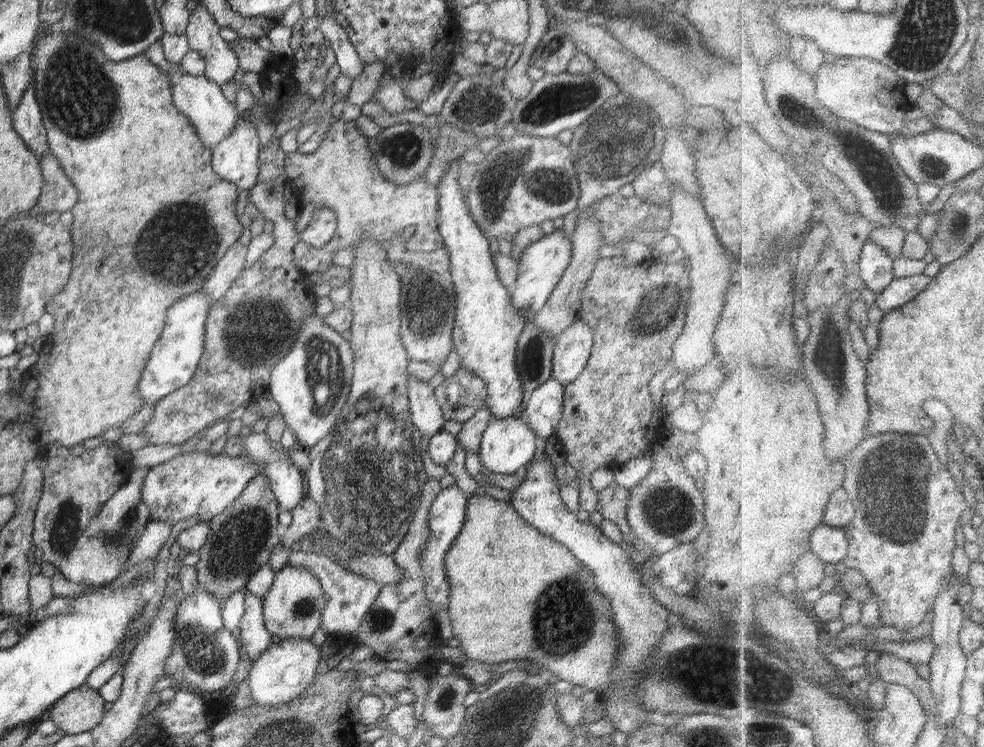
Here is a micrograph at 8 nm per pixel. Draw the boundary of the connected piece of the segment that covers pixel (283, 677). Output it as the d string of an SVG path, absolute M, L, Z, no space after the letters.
M282 638L279 642L272 642L266 652L252 664L247 680L255 704L260 706L276 706L286 704L300 694L304 694L316 676L316 668L321 662L321 647L304 638Z

